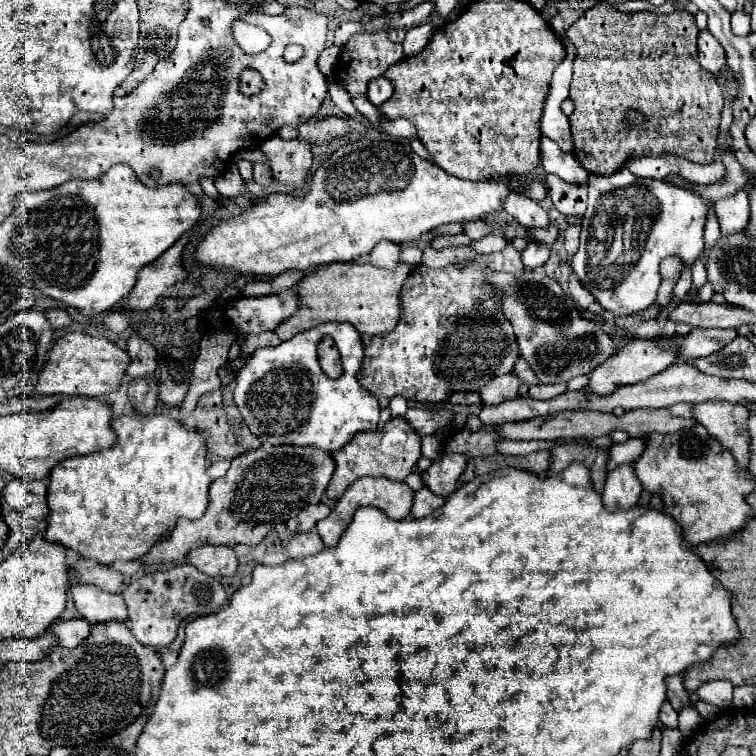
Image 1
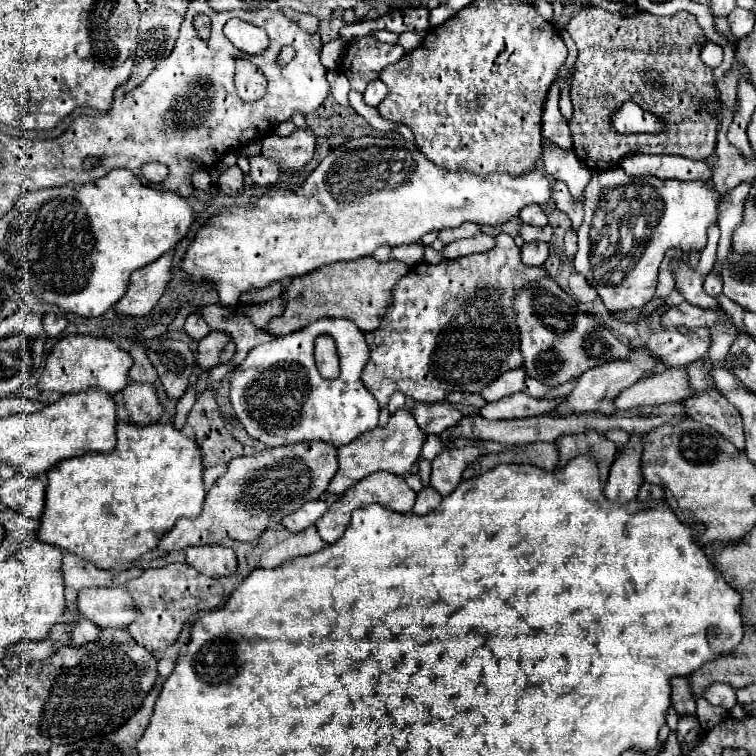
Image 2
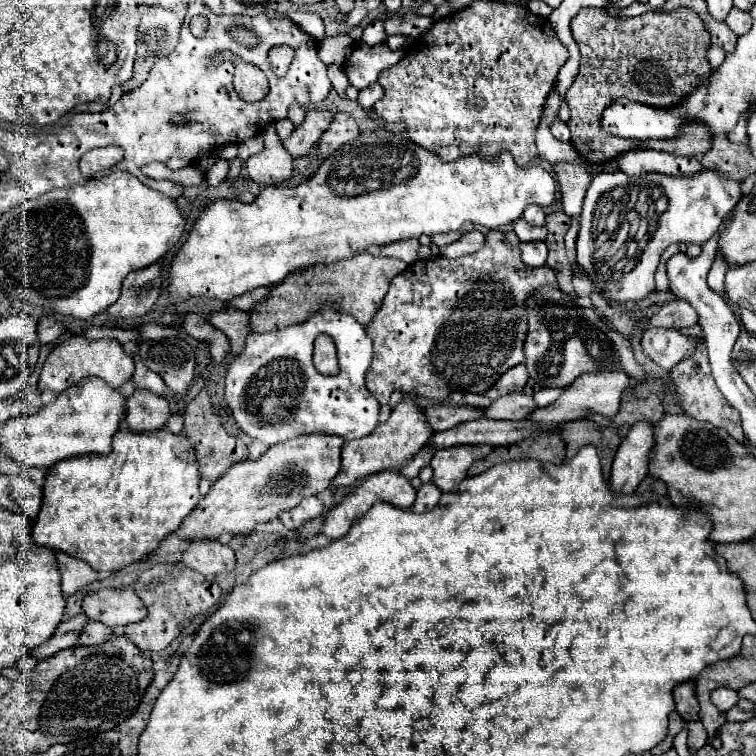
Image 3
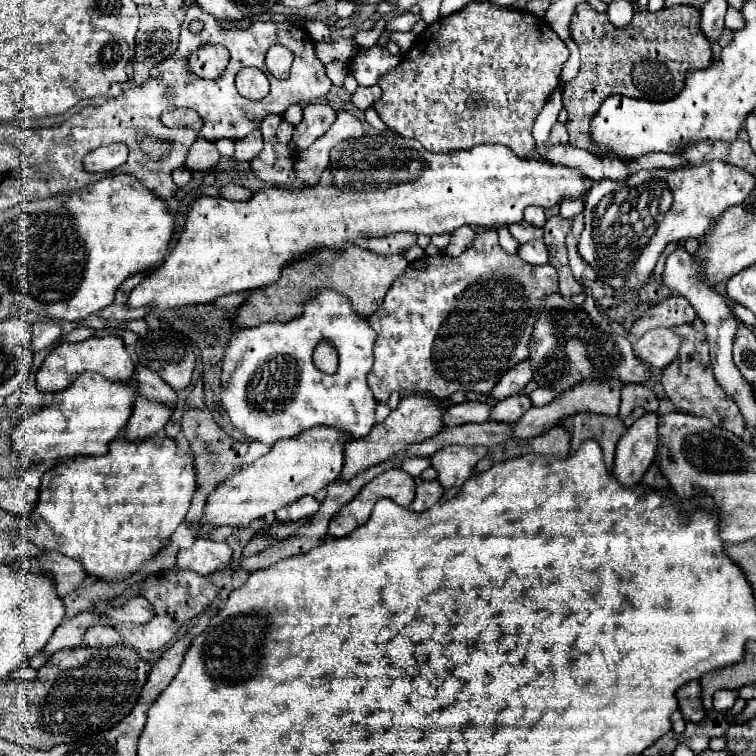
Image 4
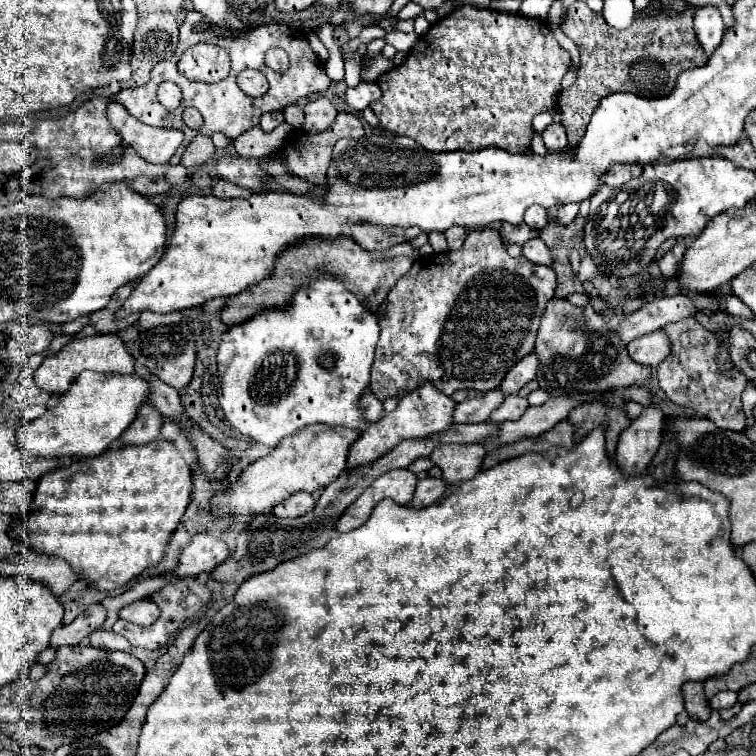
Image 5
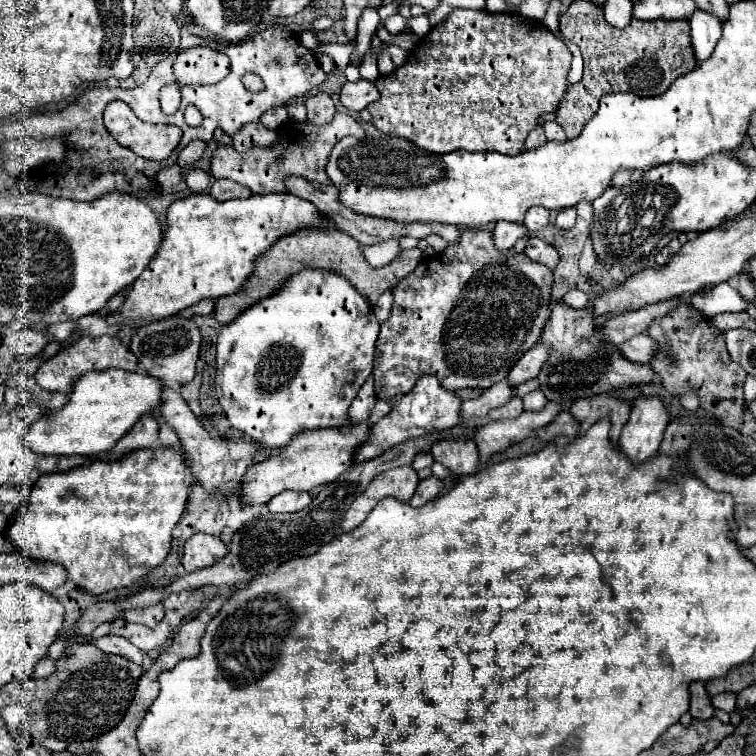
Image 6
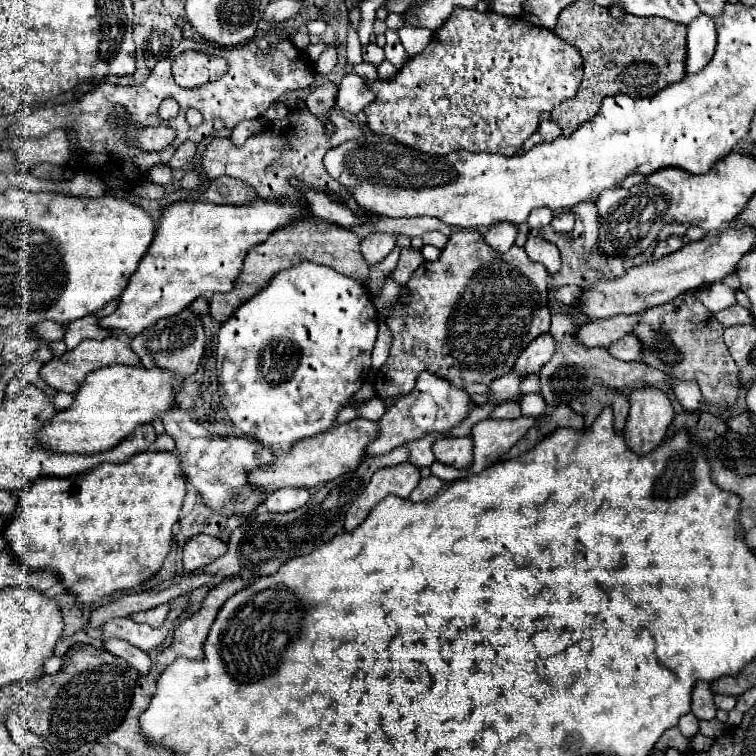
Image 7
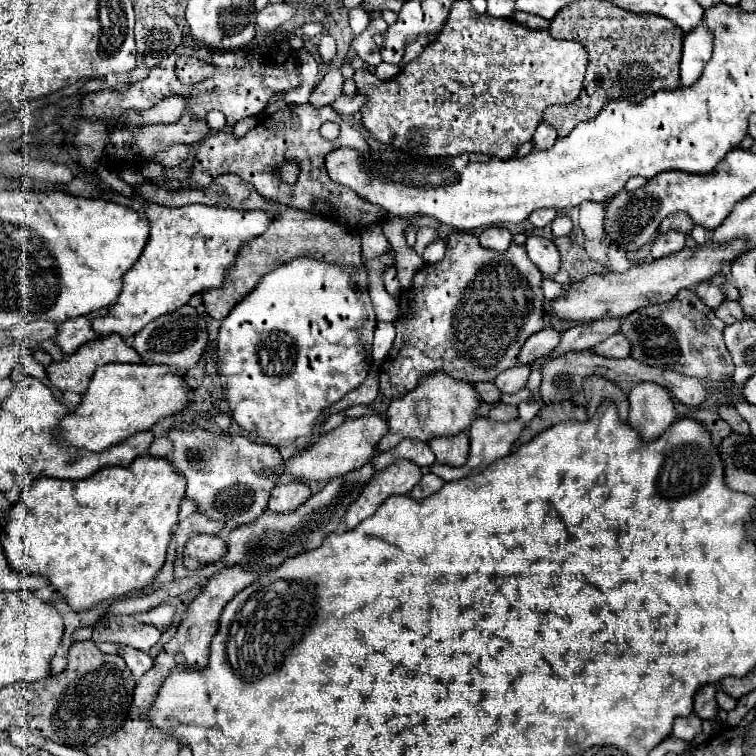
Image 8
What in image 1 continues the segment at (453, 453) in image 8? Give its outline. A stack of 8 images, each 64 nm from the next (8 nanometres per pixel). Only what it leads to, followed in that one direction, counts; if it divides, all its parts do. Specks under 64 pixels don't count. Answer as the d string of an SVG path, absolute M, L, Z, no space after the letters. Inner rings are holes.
M442 454L438 460L432 462L432 466L422 474L424 484L440 494L440 496L450 496L456 490L456 482L460 474L466 468L466 456L464 454Z

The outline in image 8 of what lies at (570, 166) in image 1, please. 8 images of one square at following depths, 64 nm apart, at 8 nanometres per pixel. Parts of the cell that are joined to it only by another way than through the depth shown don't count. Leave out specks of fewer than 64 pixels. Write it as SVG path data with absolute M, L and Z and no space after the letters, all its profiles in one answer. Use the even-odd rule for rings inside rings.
M558 216L554 222L552 222L552 236L554 238L560 238L560 236L566 236L570 234L572 230L572 220L568 216Z

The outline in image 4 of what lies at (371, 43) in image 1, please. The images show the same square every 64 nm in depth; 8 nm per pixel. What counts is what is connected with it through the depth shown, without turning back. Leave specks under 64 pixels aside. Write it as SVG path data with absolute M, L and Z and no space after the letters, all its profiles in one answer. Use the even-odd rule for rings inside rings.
M372 46L372 48L360 50L356 58L348 64L348 68L360 86L372 86L378 82L382 74L398 66L398 62L400 62L400 56L392 56L386 48Z

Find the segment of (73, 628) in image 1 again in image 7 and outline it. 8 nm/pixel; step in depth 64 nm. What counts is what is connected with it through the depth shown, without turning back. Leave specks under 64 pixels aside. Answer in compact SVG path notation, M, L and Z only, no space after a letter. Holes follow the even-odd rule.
M112 638L112 640L106 640L106 642L104 642L104 646L106 646L112 654L116 654L116 656L124 658L132 668L136 668L136 670L138 670L138 674L140 674L140 676L148 674L148 670L152 668L152 660L150 660L150 656L148 656L146 652L142 652L142 650L134 648L132 644L124 642L124 640Z

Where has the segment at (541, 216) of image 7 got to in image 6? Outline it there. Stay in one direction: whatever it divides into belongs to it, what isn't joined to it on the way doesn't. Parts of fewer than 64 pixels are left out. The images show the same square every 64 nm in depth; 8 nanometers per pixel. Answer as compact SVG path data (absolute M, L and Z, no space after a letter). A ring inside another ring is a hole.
M534 206L528 210L526 214L526 220L524 220L524 226L530 230L530 232L538 232L542 230L544 226L548 226L550 222L550 212L542 206Z

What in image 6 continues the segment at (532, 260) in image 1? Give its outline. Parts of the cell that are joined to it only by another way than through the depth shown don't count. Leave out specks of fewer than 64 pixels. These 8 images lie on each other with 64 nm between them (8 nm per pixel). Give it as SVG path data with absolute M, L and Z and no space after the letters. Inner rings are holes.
M530 236L530 238L528 238L528 244L526 244L524 254L526 254L530 260L548 266L550 270L554 270L554 268L556 268L556 262L560 260L556 248L550 246L548 242L540 240L538 236Z

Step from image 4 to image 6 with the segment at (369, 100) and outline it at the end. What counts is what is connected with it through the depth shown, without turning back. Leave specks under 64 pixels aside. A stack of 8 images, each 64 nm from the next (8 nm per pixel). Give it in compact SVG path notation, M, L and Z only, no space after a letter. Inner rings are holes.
M358 80L358 82L346 82L340 92L340 102L344 108L350 112L360 112L368 104L376 102L380 98L374 82L368 80Z

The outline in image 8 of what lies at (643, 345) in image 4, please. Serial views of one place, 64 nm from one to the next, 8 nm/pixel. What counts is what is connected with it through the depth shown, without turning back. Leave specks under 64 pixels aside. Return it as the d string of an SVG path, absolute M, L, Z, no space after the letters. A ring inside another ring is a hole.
M614 334L600 342L600 346L592 348L594 354L602 354L604 358L626 358L630 354L630 342L622 334Z

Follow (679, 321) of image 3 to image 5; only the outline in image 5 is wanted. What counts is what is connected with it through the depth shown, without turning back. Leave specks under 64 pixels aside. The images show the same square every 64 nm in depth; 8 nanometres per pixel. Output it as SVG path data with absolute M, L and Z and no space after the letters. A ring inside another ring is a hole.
M684 294L654 298L648 304L644 304L640 310L636 310L634 314L624 316L622 324L616 328L616 336L624 344L628 344L638 336L660 330L662 326L670 322L678 322L680 318L688 318L692 314L696 314L696 306Z

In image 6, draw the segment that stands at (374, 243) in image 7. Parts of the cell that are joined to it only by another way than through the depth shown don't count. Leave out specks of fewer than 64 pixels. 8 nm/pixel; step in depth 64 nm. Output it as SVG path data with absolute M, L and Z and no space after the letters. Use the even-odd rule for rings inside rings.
M390 238L372 246L362 246L362 252L370 266L384 266L386 262L392 262L398 254L398 240Z

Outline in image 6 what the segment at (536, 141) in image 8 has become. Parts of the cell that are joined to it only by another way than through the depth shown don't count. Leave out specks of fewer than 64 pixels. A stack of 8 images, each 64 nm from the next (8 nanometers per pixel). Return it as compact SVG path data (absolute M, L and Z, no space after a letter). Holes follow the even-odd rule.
M544 122L542 128L546 132L546 140L566 140L564 130L556 122Z

